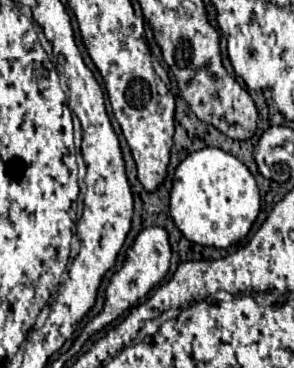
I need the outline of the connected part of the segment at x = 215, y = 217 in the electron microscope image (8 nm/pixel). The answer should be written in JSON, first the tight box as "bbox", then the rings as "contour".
{"bbox":[170,148,260,248],"contour":[[[220,148],[192,152],[174,172],[170,192],[170,214],[180,232],[196,244],[230,248],[244,240],[260,214],[260,190],[250,170]]]}

